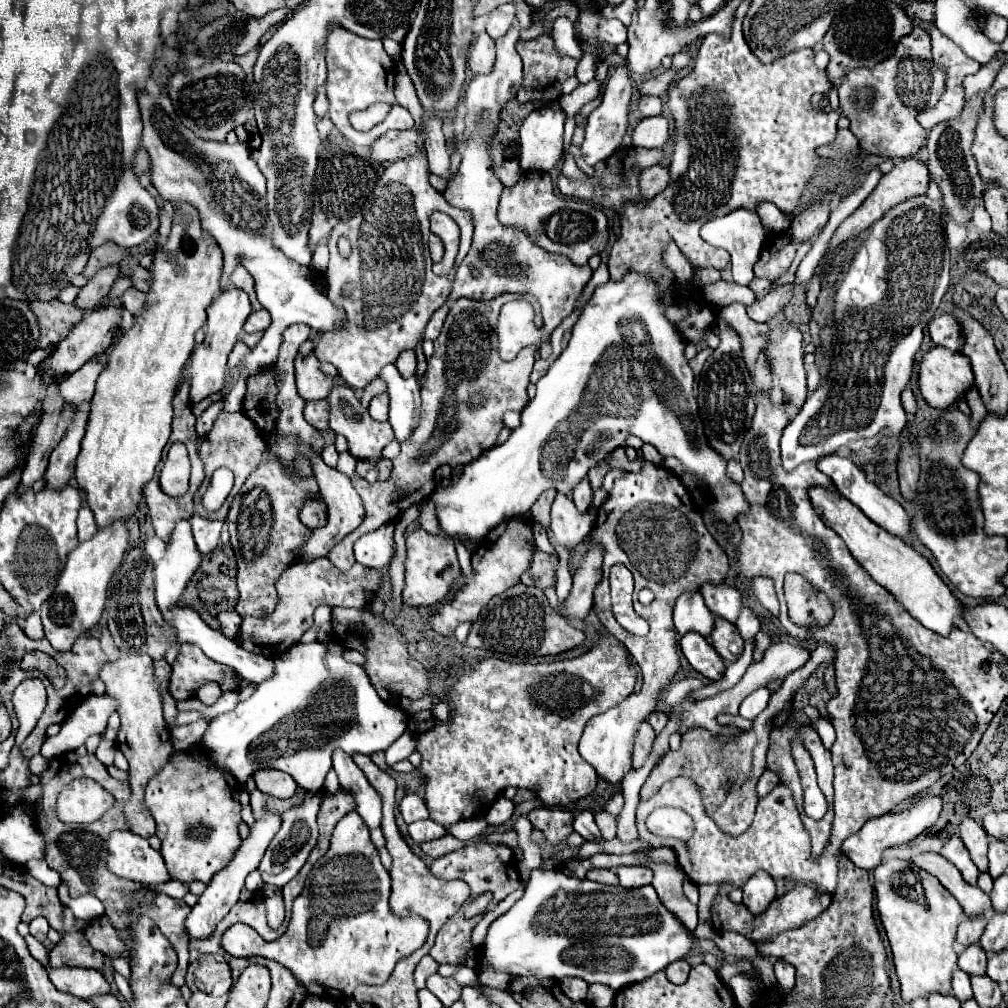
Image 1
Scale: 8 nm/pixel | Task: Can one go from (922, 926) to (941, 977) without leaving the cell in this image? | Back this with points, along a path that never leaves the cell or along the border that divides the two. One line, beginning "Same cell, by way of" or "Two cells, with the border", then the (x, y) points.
Same cell, by way of (936, 952)

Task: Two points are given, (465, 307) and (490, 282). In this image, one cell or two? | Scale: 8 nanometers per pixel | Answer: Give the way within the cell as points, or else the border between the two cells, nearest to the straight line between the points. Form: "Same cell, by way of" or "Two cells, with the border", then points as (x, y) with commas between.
Two cells, with the border (450, 302), (458, 300), (459, 298), (472, 298), (473, 300), (487, 301), (499, 297), (501, 294), (506, 293), (517, 293), (521, 296)

